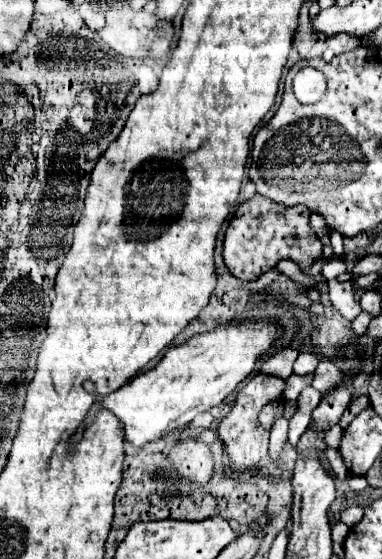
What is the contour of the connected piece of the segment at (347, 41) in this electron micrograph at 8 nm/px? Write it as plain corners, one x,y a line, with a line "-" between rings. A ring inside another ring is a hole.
341,33
328,38
326,43
328,46
326,51
323,53
322,58
328,63
334,56
360,46
361,40
358,37

